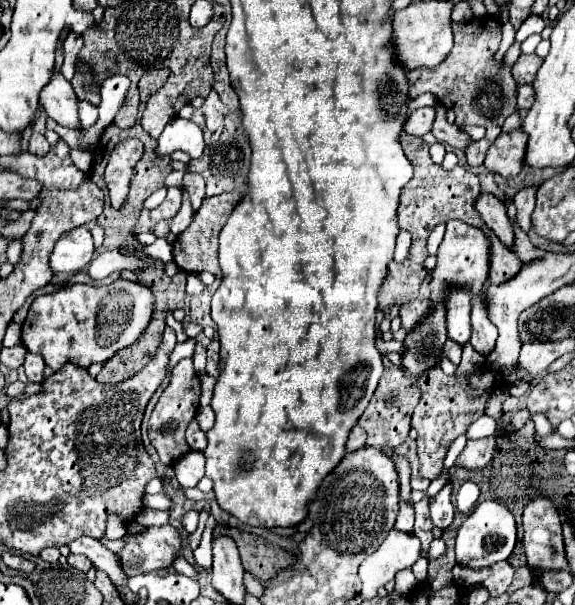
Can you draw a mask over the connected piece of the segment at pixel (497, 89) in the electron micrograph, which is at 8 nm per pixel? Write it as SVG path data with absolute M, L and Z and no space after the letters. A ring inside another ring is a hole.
M474 17L468 23L454 25L454 47L450 55L436 67L418 67L412 69L410 75L410 97L418 97L420 93L430 91L430 83L436 85L442 93L434 93L440 103L450 107L456 113L456 123L464 125L484 125L488 135L480 143L472 143L466 149L466 157L470 165L484 163L484 155L488 147L498 137L492 129L502 127L504 119L516 109L516 83L512 79L510 67L498 67L493 57L502 41L502 25L494 17ZM496 77L496 83L490 78Z

